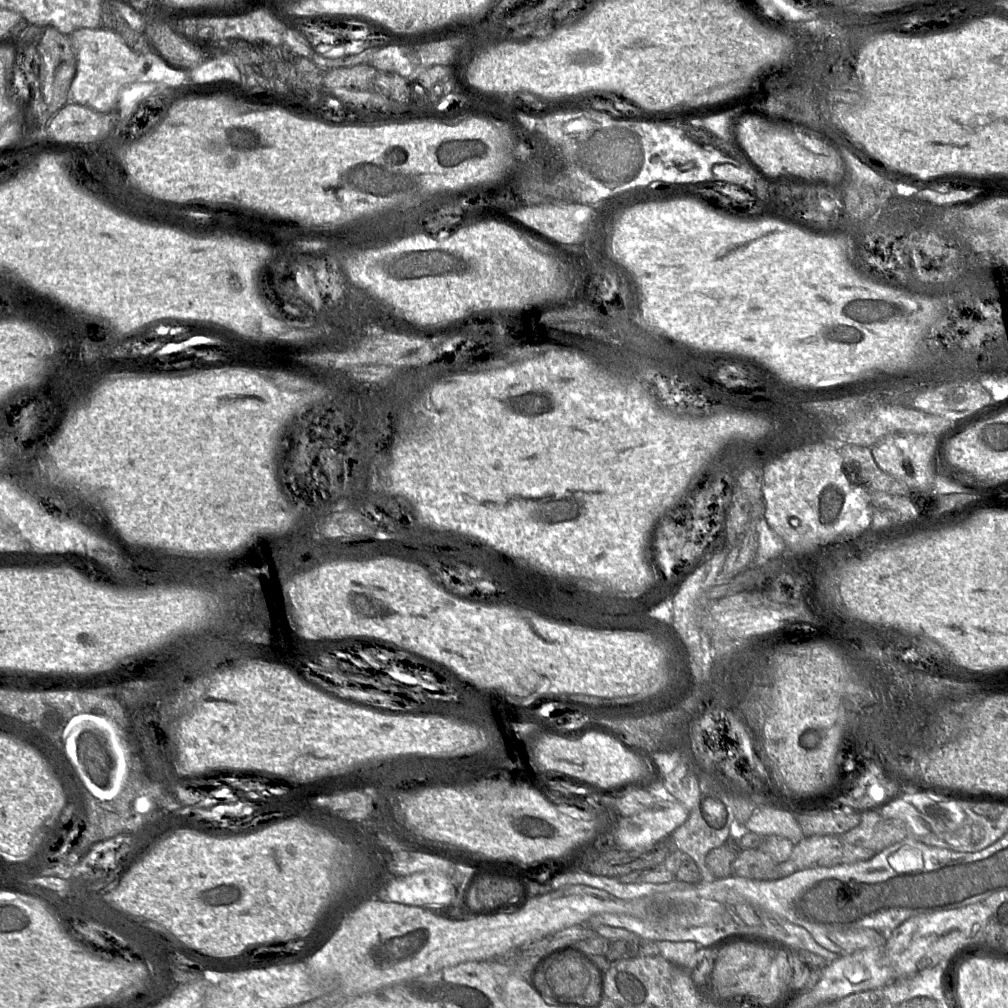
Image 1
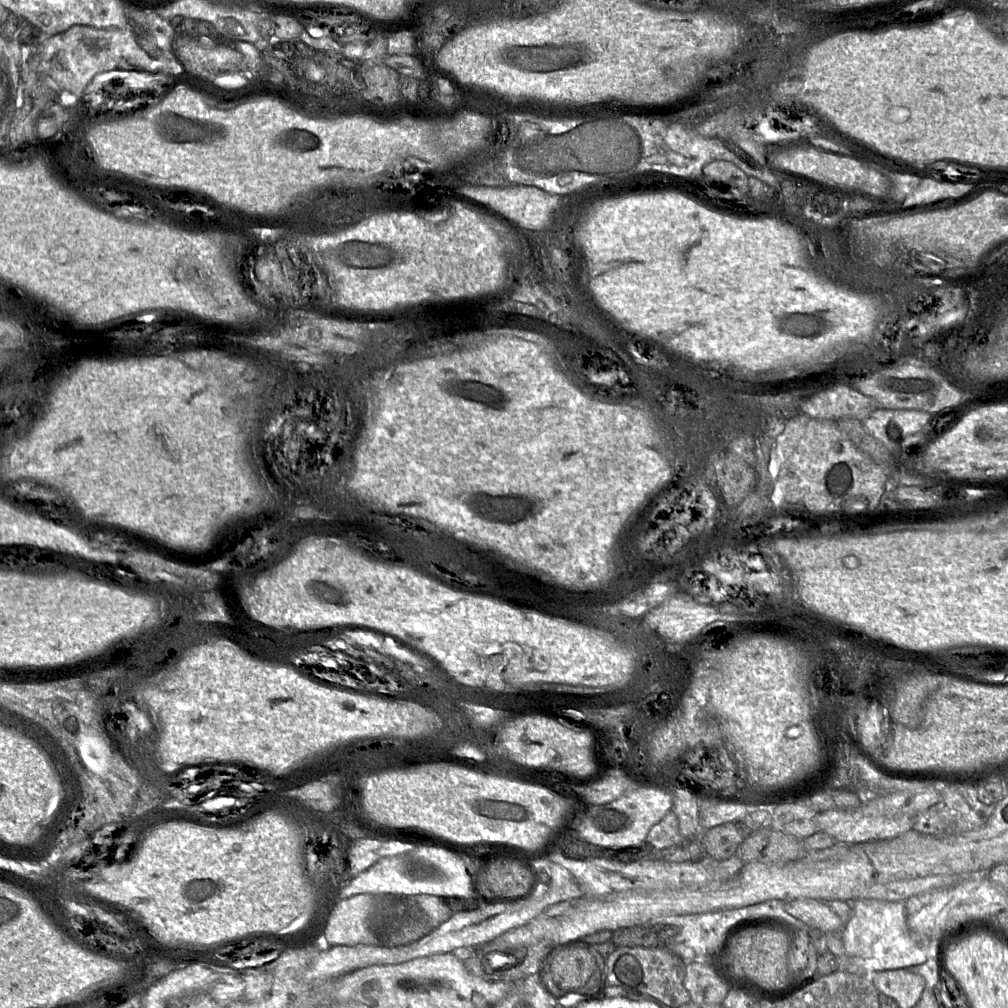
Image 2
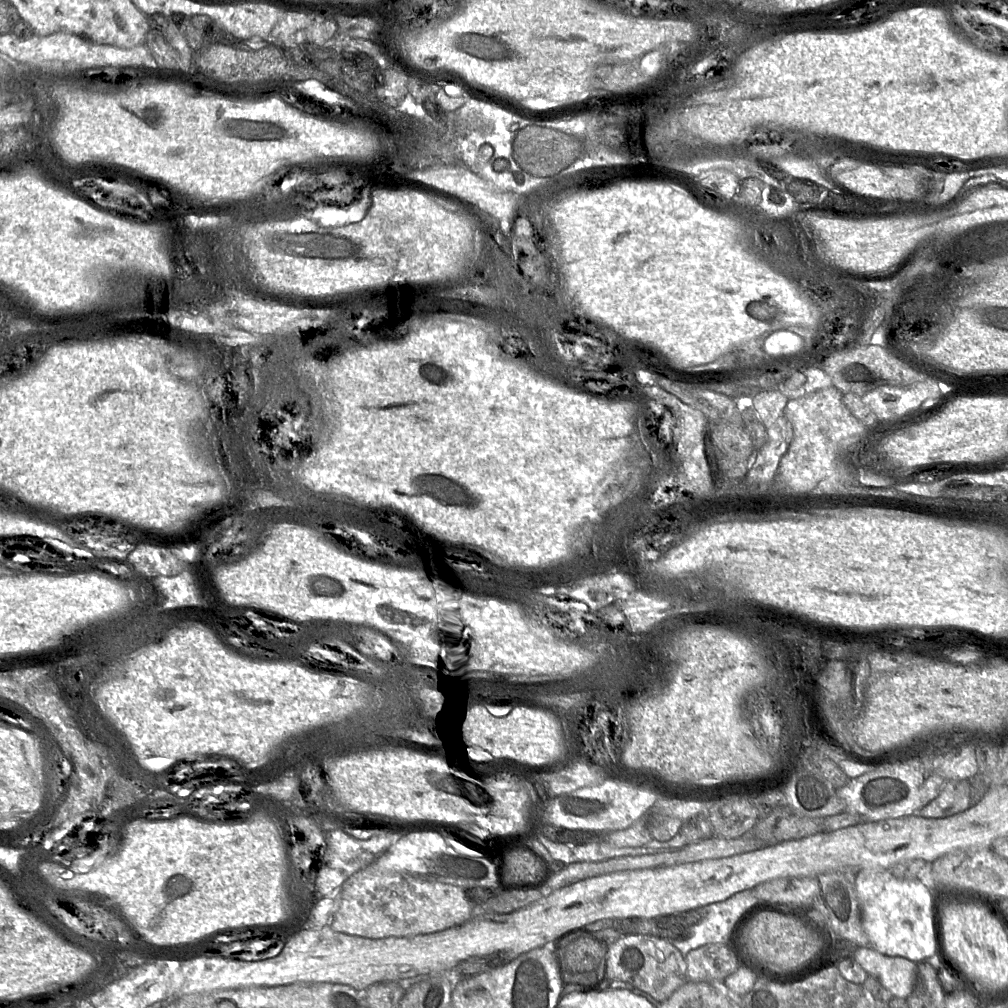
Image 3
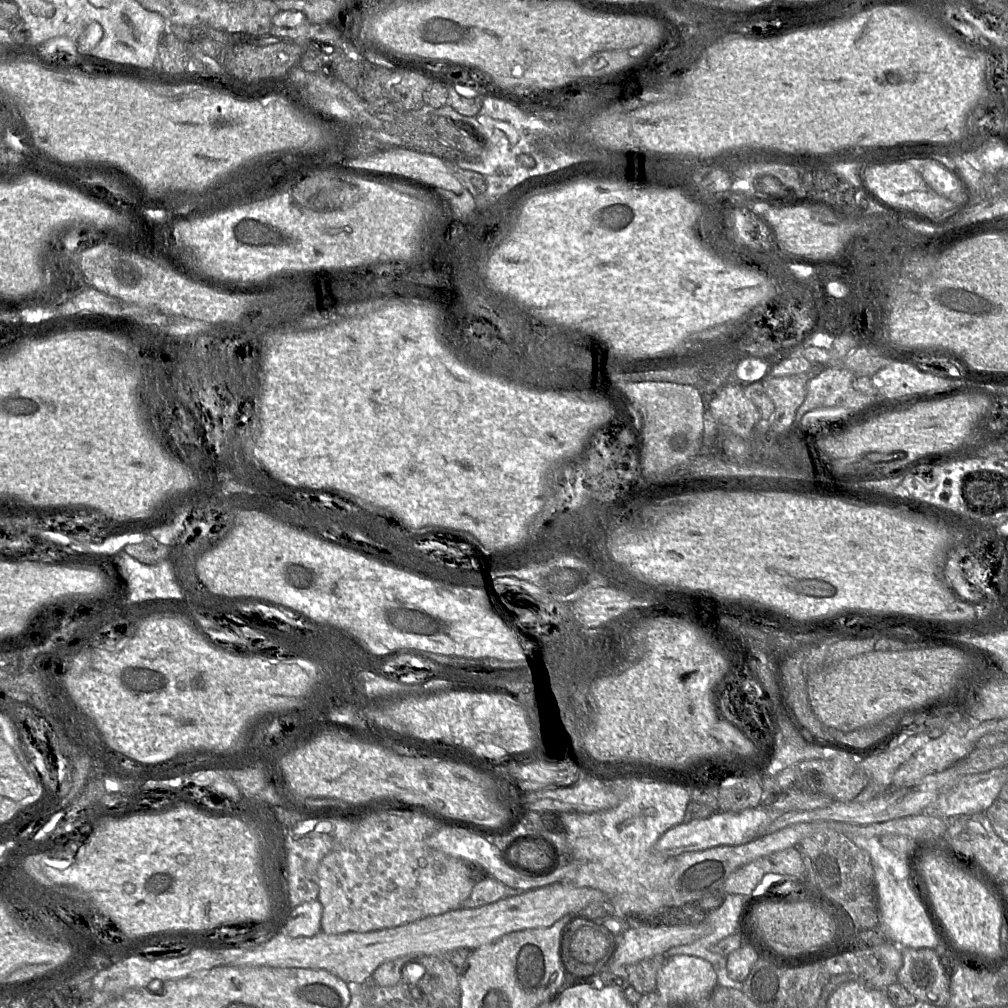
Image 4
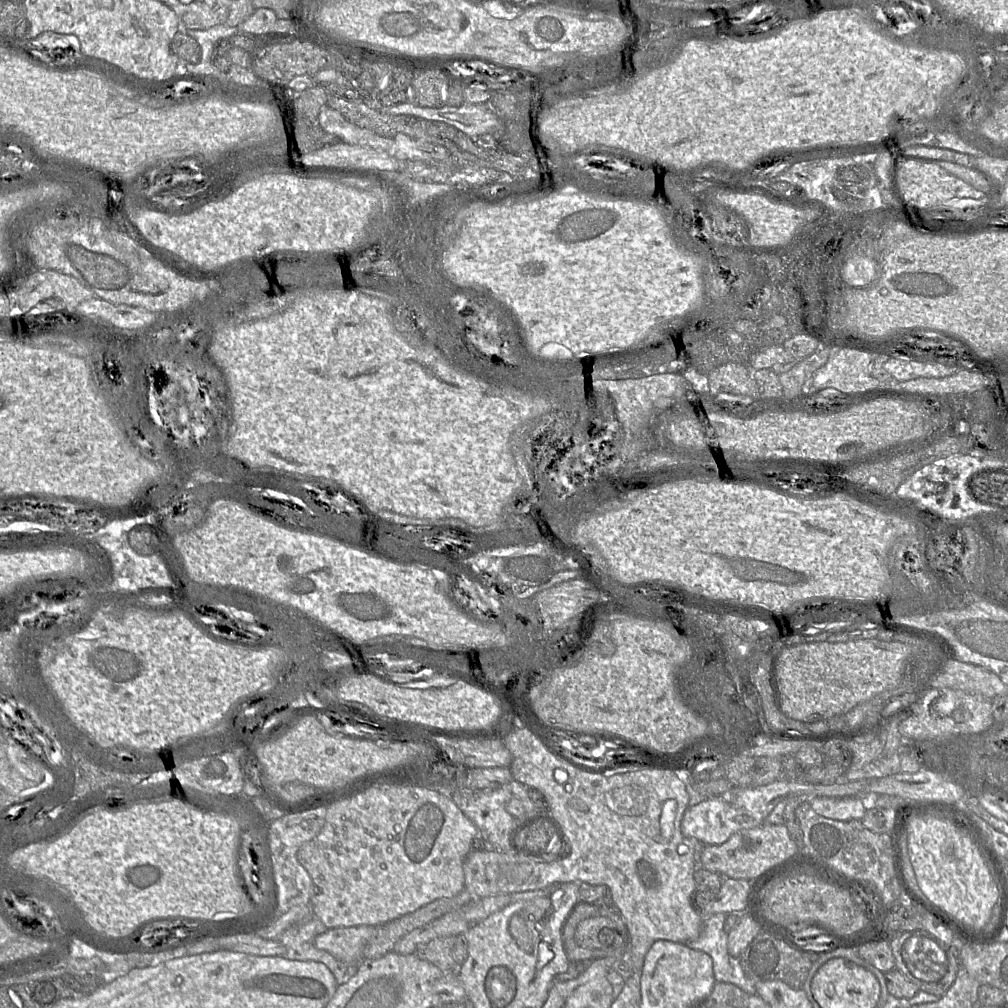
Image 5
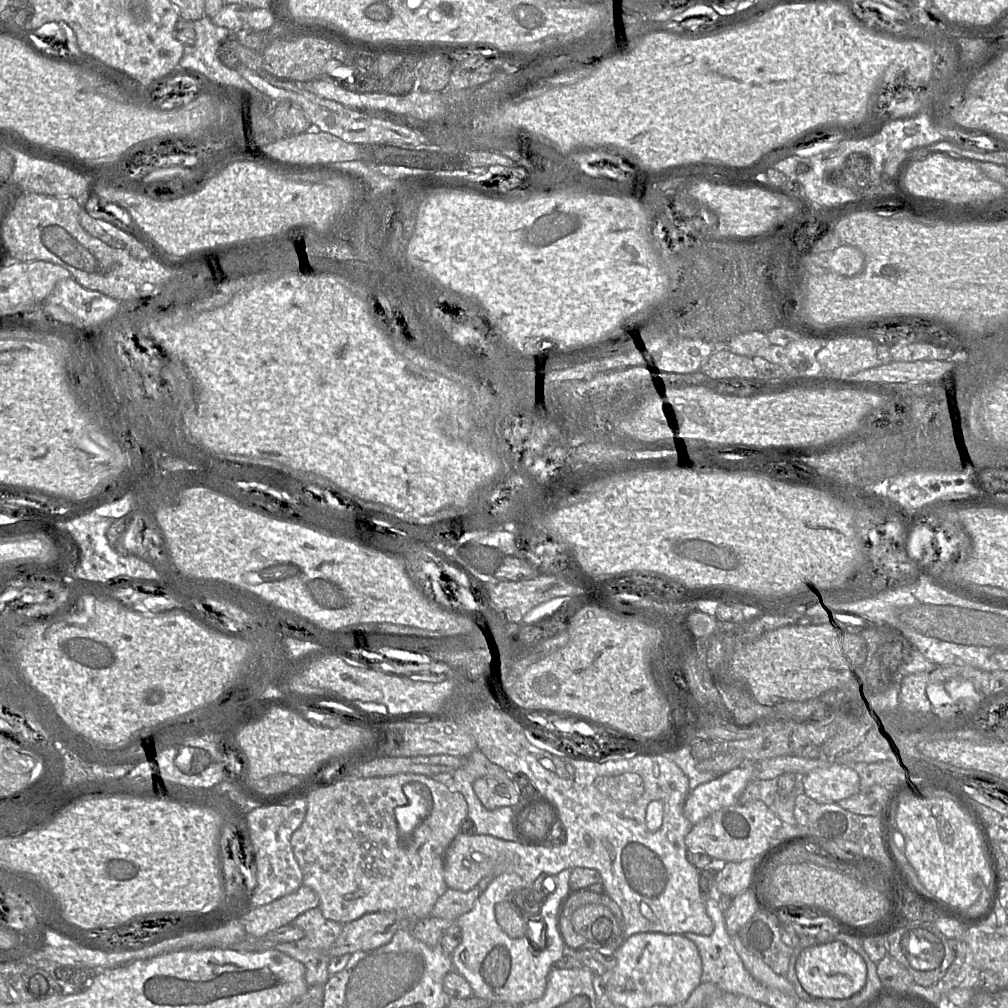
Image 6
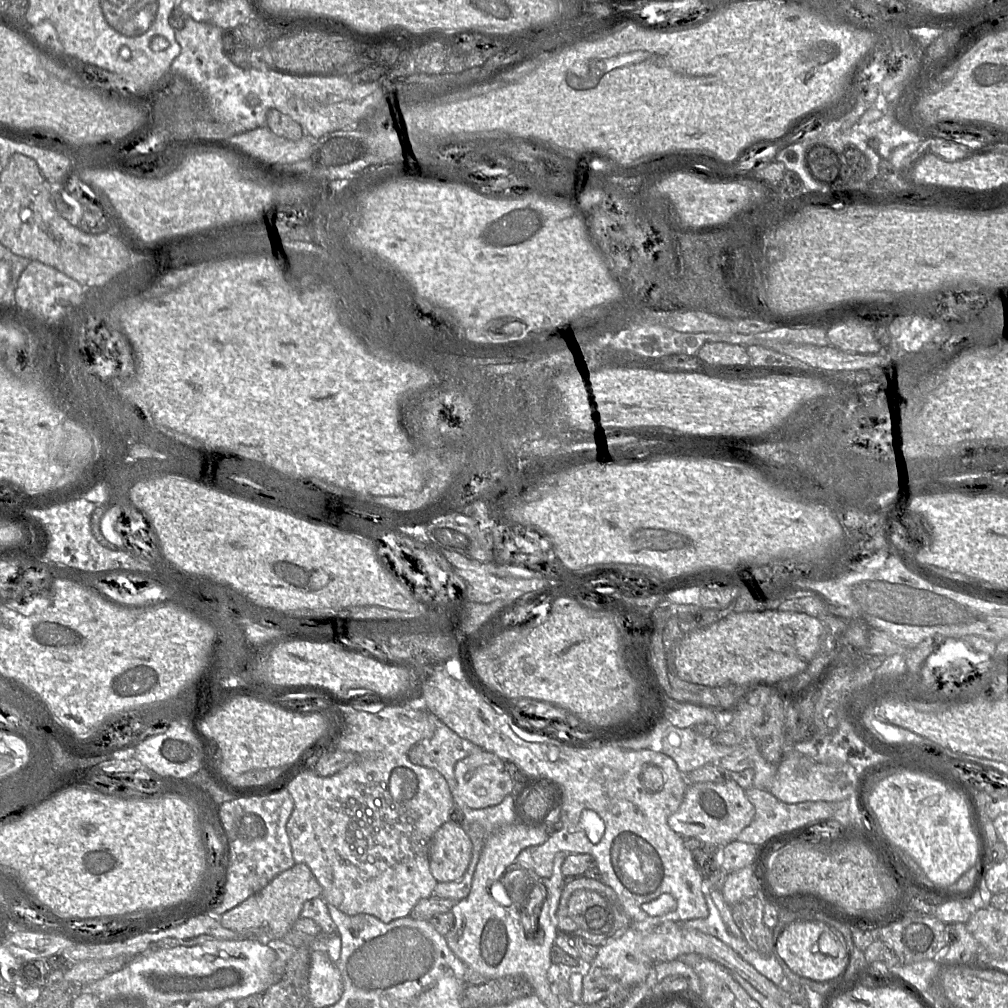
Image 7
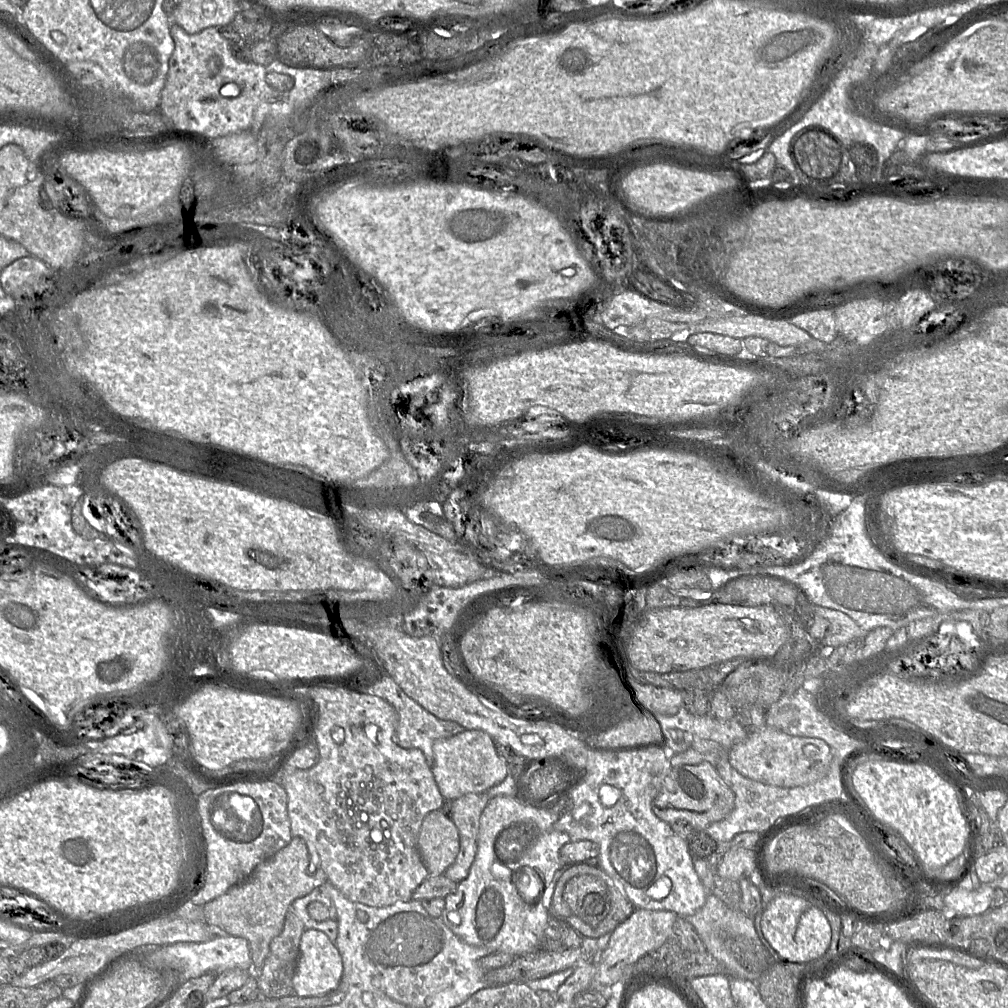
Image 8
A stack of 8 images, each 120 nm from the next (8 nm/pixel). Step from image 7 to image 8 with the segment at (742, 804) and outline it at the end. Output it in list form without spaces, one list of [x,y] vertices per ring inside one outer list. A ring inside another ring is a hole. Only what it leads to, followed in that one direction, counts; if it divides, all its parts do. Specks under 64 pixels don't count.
[[[670,759],[670,773],[664,786],[653,800],[653,813],[671,825],[676,821],[689,823],[694,830],[705,830],[709,825],[725,819],[733,810],[734,793],[708,761],[696,765],[676,765]]]

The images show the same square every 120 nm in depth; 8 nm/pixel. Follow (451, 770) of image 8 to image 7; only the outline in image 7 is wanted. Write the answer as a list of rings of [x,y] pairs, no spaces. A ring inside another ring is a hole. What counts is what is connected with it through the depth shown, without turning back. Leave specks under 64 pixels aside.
[[[478,746],[479,750],[458,761],[455,766],[458,795],[464,805],[473,808],[487,808],[498,805],[512,794],[514,782],[506,770],[504,761],[494,753]]]

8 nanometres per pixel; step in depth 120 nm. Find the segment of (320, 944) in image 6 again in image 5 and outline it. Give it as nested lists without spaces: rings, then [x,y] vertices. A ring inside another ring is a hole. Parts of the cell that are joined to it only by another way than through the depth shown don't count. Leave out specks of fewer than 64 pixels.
[[[315,916],[305,924],[289,927],[280,936],[280,942],[285,947],[283,956],[292,960],[315,961],[324,964],[340,985],[352,976],[353,968],[344,965],[327,951],[315,946],[316,937],[327,930],[324,923]]]

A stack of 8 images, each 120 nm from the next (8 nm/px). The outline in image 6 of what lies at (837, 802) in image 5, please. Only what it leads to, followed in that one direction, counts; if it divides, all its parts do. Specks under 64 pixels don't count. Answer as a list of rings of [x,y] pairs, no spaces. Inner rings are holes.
[[[829,764],[801,777],[803,793],[820,804],[833,804],[860,791],[859,777],[843,764]]]

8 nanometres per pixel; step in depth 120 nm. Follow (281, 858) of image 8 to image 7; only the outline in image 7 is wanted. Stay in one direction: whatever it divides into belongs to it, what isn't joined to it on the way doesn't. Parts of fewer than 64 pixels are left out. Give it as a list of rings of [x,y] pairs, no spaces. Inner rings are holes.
[[[295,863],[277,875],[261,891],[222,914],[220,923],[237,933],[266,931],[271,938],[282,938],[292,930],[305,902],[317,897],[322,897],[320,883],[306,864]]]

